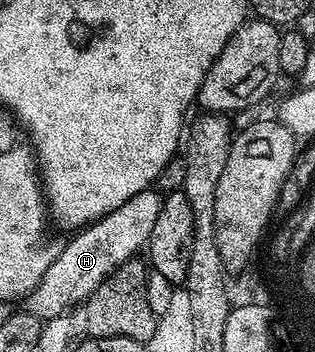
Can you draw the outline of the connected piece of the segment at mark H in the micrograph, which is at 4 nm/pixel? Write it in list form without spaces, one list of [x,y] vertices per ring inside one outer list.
[[[150,187],[134,194],[112,213],[76,232],[76,236],[61,253],[52,258],[41,281],[23,300],[23,311],[42,321],[48,321],[68,314],[69,309],[75,306],[82,306],[94,289],[99,288],[108,276],[146,246],[162,204],[163,195]]]

